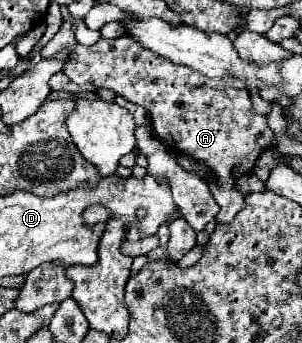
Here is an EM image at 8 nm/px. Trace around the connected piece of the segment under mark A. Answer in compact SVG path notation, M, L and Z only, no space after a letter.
M121 36L121 38L115 38L115 40L99 40L91 48L85 48L85 46L79 44L75 54L73 54L73 60L63 66L63 72L75 84L95 84L97 88L109 88L115 94L147 108L155 134L173 152L181 152L181 154L189 156L191 160L201 162L209 170L207 184L209 184L215 202L221 208L217 218L215 218L217 224L231 224L231 220L237 216L237 212L243 210L245 194L237 188L237 180L243 174L253 170L255 160L259 158L259 154L263 150L267 150L269 146L277 146L275 132L267 126L269 116L267 114L257 114L253 110L251 94L243 86L243 82L239 82L237 78L231 78L231 76L223 76L223 78L217 78L217 80L205 78L205 76L201 76L199 72L195 72L187 66L173 64L167 58L159 58L157 54L147 52L131 36Z

